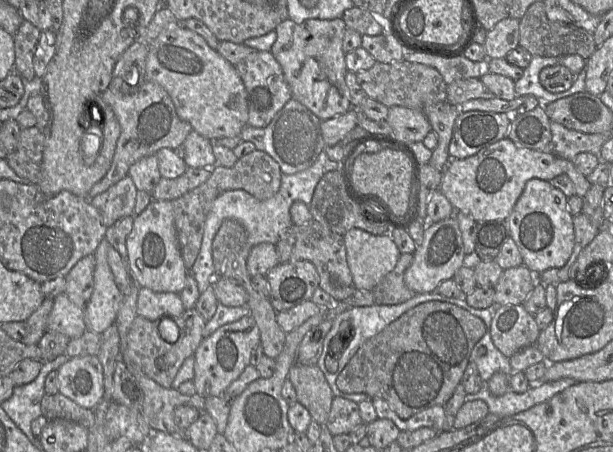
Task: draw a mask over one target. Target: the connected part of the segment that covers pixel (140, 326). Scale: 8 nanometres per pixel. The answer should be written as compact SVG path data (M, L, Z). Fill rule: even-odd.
M195 307L185 310L178 317L171 318L179 327L179 338L174 343L169 343L160 336L158 330L160 319L151 321L138 315L133 320L126 339L127 357L138 364L148 377L164 388L173 388L172 383L184 361L194 355L204 339L203 329L206 324Z

